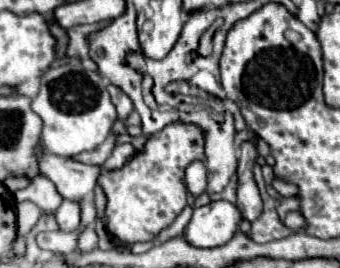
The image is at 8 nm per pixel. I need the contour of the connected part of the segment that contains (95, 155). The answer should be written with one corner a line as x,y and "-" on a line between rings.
109,134
107,140
105,140
101,146
97,146
97,148
91,150
91,152
81,152
81,154
73,156
71,160
81,160
83,164
97,164
97,166
99,166
99,164
103,164
103,162
109,158
113,146
115,146
115,136

